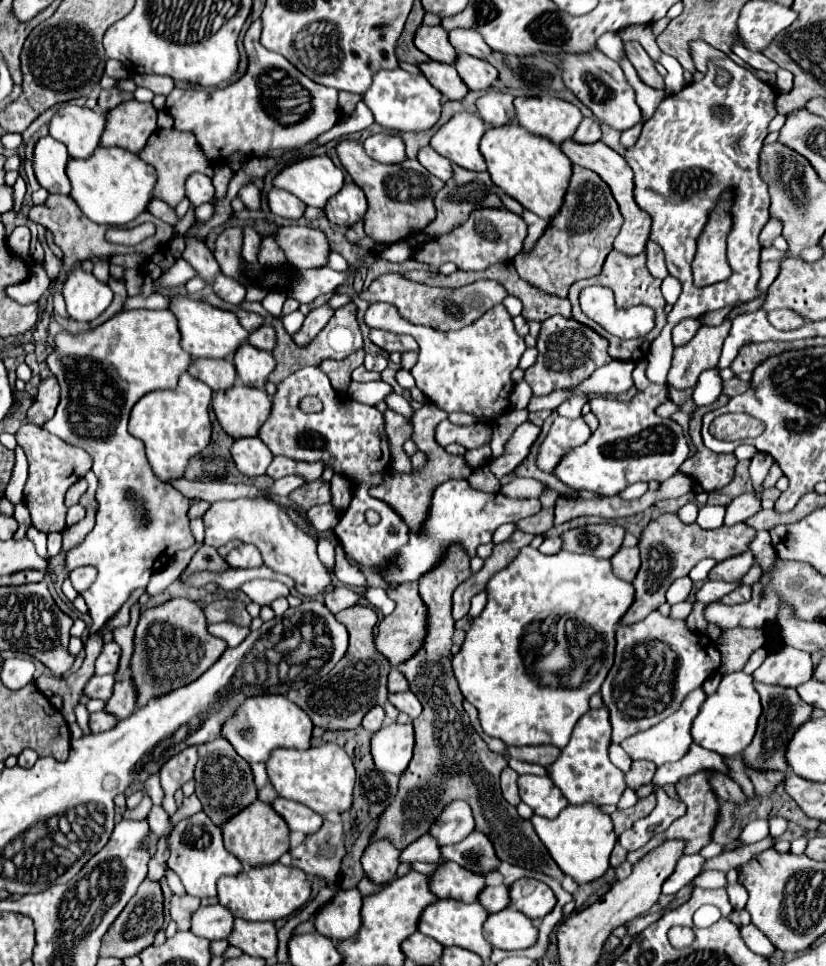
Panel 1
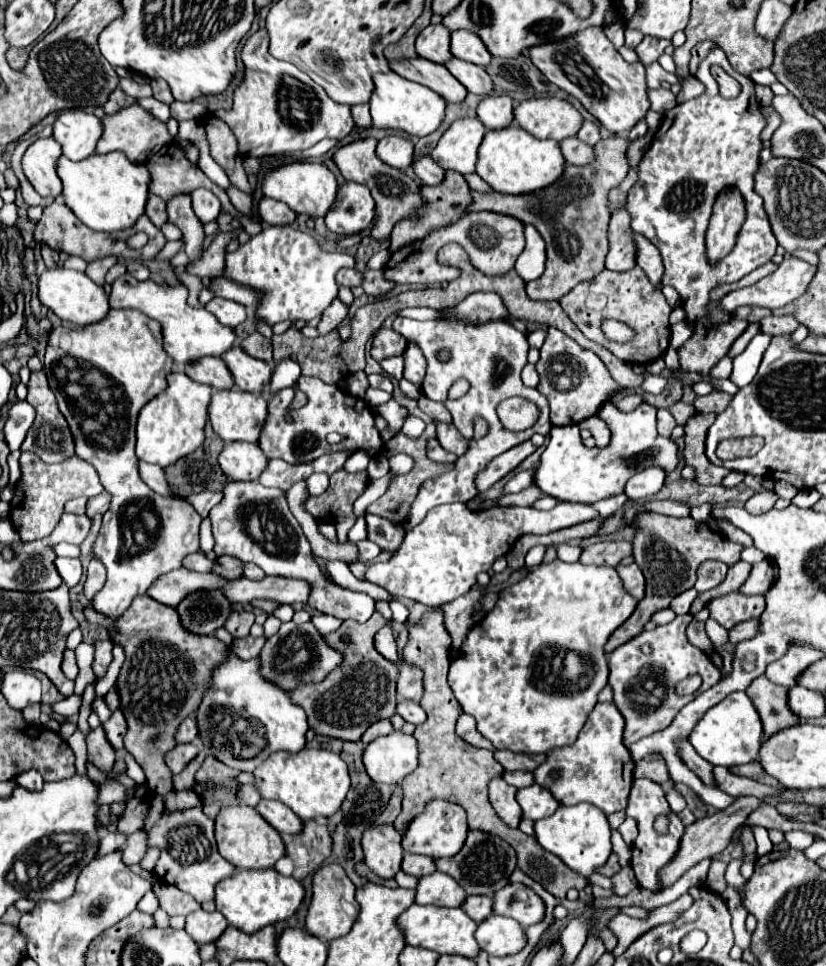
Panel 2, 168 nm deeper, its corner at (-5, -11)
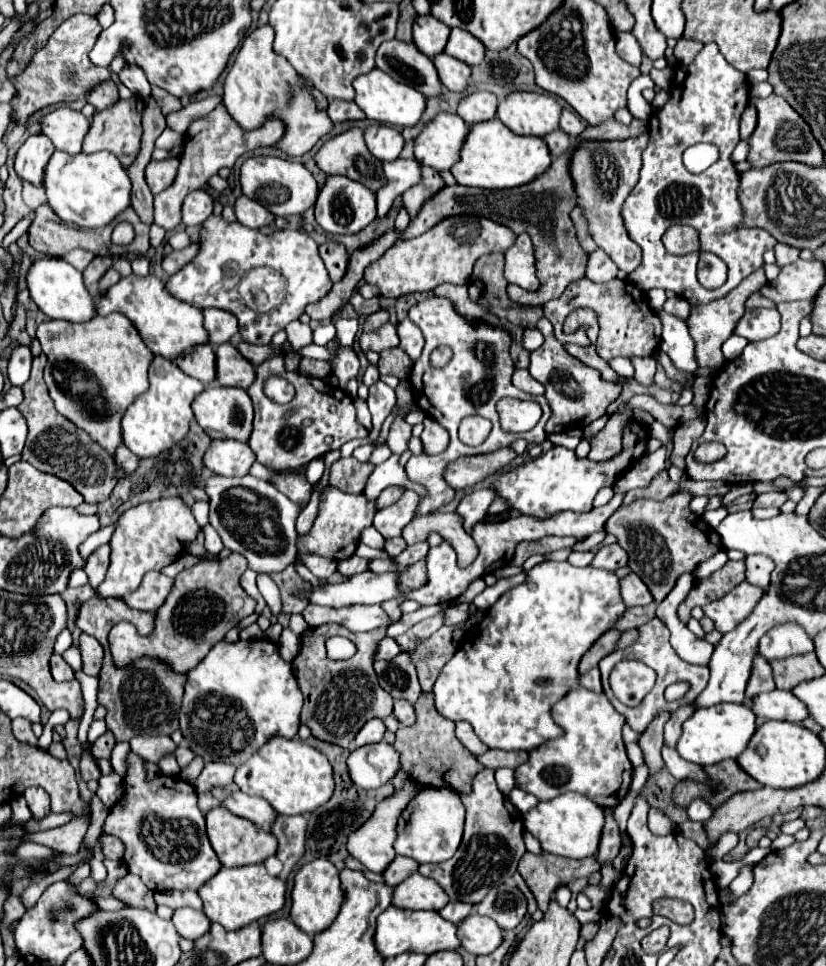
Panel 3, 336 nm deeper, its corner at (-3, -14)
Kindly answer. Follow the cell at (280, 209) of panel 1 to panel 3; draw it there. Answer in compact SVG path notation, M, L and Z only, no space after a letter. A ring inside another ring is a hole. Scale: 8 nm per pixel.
M240 196L236 200L236 206L234 206L234 212L236 212L236 218L240 224L248 226L248 228L262 228L262 226L268 226L274 222L274 214L264 208L260 202L254 202L252 198L246 198L246 196Z

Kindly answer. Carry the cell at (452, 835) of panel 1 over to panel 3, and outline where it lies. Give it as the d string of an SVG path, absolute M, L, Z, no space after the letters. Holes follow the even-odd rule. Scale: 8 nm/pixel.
M422 790L410 804L404 808L398 822L398 838L394 842L394 850L400 856L408 856L424 862L444 862L452 858L462 842L464 832L464 804L458 794L452 790Z

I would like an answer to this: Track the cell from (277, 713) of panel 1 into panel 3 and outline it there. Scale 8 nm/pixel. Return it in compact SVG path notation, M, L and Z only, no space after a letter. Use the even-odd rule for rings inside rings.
M238 640L238 642L218 642L206 658L188 672L188 682L184 688L184 706L180 712L180 730L184 734L190 750L204 762L226 762L226 758L240 766L256 750L260 750L270 738L294 738L300 728L300 708L302 694L296 686L292 666L284 662L270 640Z

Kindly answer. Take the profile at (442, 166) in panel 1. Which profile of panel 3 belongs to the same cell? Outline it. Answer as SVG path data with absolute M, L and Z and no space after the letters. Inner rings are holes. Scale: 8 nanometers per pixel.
M396 158L394 162L384 162L384 172L388 178L388 184L384 190L378 190L378 218L384 218L398 194L412 188L416 182L422 180L420 162L416 160L404 160Z

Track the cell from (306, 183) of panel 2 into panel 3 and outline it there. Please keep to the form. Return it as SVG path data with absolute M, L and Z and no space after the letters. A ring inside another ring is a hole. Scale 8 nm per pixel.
M252 156L240 168L240 184L244 196L260 202L276 216L302 216L308 208L314 208L320 186L316 178L300 162L290 162L276 156Z

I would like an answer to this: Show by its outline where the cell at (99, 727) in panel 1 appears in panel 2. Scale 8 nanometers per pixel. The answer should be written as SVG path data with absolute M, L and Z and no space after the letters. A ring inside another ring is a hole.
M102 727L92 729L88 733L88 737L86 737L86 743L88 743L88 761L92 765L96 765L102 773L112 771L112 765L114 765L114 749L106 741L104 729Z

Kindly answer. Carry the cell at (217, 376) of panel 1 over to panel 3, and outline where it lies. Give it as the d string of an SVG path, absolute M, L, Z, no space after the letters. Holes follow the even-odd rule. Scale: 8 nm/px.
M210 344L196 346L196 350L188 350L188 354L184 354L184 358L178 358L176 364L184 374L204 384L212 384L216 380L216 354Z

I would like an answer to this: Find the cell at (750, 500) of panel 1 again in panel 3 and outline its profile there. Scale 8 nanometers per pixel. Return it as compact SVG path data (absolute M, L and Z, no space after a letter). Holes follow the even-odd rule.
M764 492L764 494L756 496L754 508L768 508L768 506L780 508L786 500L788 500L788 496L784 492Z

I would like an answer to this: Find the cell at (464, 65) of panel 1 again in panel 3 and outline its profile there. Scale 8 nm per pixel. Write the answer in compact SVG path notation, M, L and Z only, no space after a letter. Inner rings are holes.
M438 54L434 60L434 66L438 70L438 76L442 84L452 90L452 92L466 92L468 82L470 82L470 66L448 56L448 54Z

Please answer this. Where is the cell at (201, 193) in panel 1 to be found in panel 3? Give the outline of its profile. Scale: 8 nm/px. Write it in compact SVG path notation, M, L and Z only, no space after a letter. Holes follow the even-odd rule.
M194 190L184 200L182 222L186 226L202 226L204 220L212 214L212 206L214 206L214 200L212 200L212 196L208 192Z

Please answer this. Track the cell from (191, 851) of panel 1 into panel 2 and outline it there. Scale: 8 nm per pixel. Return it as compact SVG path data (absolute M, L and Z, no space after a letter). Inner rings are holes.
M170 789L166 795L146 795L144 801L148 809L144 815L142 831L146 833L148 847L160 849L160 859L156 861L154 875L160 881L192 895L198 903L214 901L216 883L230 877L236 867L218 853L214 821L208 819L202 811L202 797L194 789Z

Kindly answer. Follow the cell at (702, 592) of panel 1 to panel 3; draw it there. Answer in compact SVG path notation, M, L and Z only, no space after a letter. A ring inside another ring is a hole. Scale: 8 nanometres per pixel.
M754 554L754 556L746 556L746 568L748 568L746 570L746 582L750 582L752 586L758 586L762 590L768 590L774 562L768 556Z

